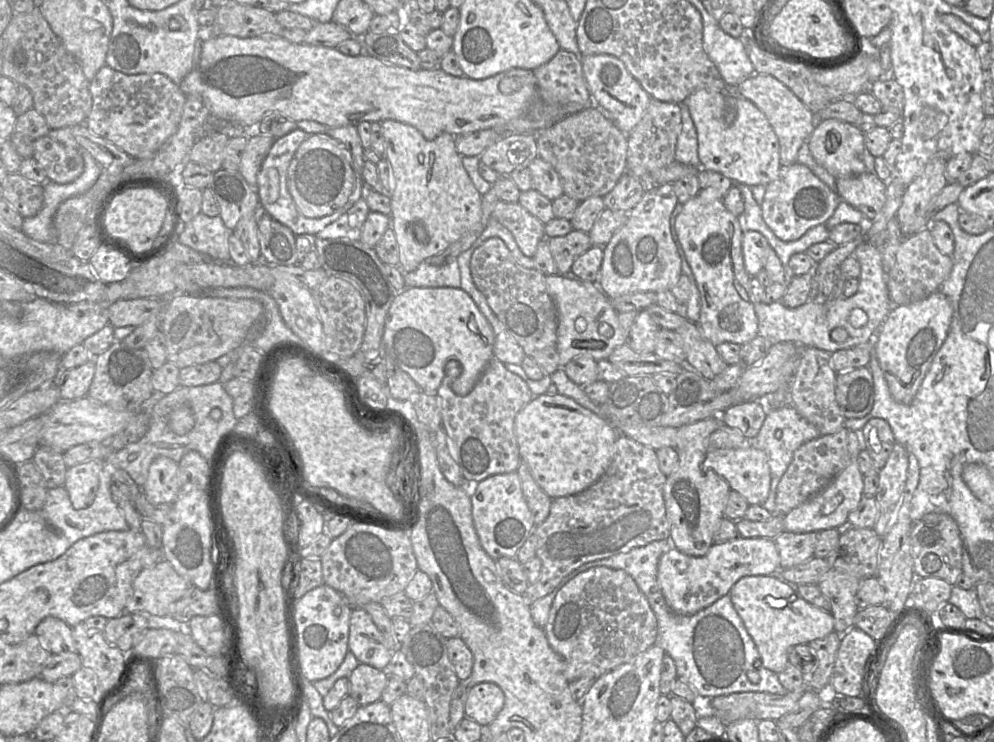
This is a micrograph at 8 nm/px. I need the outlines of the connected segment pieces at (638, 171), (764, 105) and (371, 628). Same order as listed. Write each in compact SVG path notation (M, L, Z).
M652 99L642 119L627 138L626 172L635 178L669 166L675 161L677 139L682 127L682 107Z
M755 73L742 81L734 92L750 100L766 116L779 140L781 165L796 163L799 149L815 128L816 116L785 84L769 75Z
M353 608L350 615L348 649L361 664L379 670L387 667L396 650L383 644L382 634L361 608Z

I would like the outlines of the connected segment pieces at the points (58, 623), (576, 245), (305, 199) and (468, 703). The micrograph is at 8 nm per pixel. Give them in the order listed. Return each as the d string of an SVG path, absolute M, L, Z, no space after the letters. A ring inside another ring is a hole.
M53 616L45 617L35 628L34 635L52 655L75 652L72 627Z
M572 230L565 236L548 239L548 247L560 274L571 275L574 261L592 246L586 232Z
M326 133L311 134L298 147L287 172L288 190L301 214L321 218L333 214L348 201L355 172L348 151Z
M482 682L471 687L464 703L465 716L481 726L494 721L504 706L504 693L491 682Z

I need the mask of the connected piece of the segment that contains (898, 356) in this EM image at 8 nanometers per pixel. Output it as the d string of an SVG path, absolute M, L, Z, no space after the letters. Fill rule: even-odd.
M937 291L927 298L908 305L895 305L878 333L875 351L892 397L901 404L910 404L940 347L952 321L952 305Z

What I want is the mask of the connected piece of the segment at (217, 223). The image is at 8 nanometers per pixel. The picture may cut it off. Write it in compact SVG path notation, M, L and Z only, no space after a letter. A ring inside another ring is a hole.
M199 213L187 222L177 239L181 244L193 250L207 254L216 260L230 262L229 230L221 217L209 217Z

